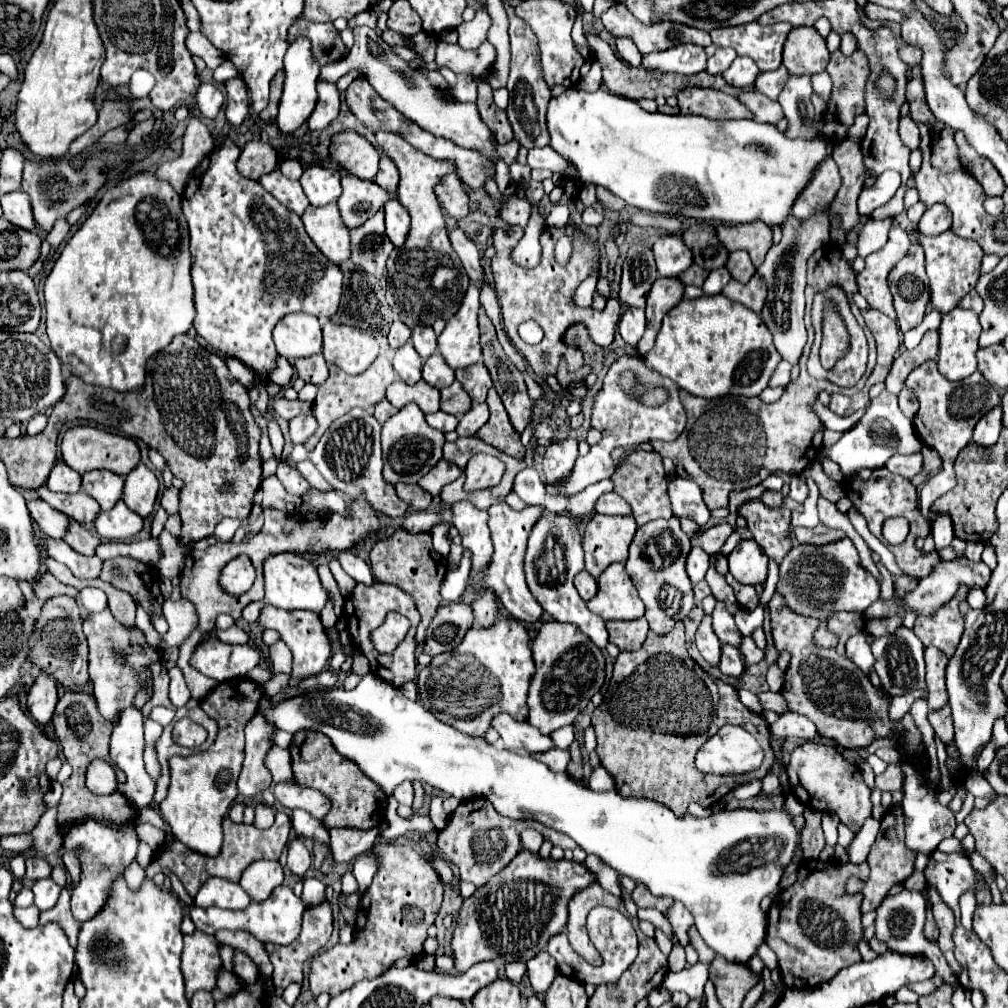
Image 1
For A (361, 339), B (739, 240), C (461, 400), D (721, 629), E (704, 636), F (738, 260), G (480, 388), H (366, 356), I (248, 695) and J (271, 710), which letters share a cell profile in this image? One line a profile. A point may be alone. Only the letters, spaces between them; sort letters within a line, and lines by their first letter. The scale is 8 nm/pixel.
A H
B
C
D
E
F
G
I
J

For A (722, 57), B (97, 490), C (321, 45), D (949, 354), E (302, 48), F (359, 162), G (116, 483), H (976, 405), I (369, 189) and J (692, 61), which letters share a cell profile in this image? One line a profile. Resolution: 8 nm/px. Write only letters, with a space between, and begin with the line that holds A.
A
B G
C
D
E
F
H
I
J

